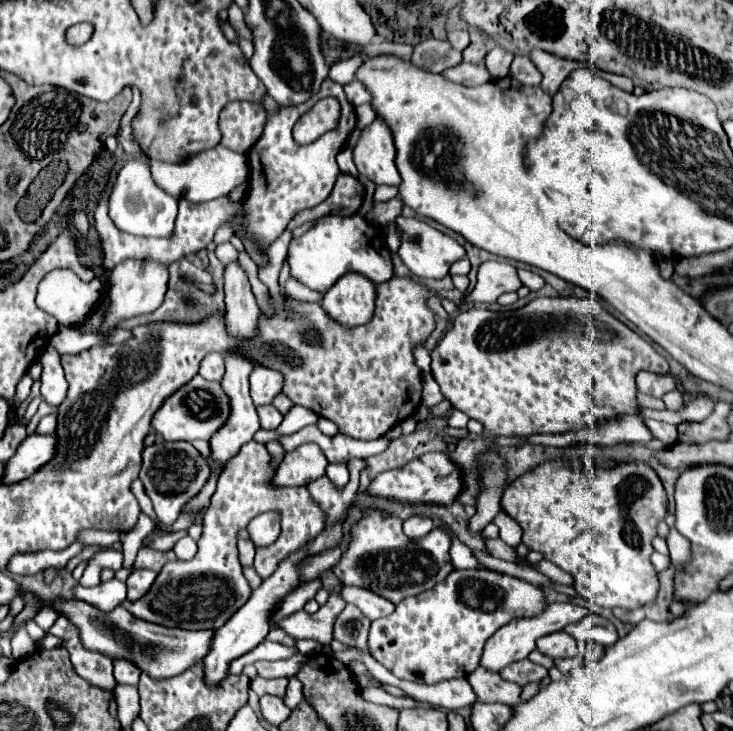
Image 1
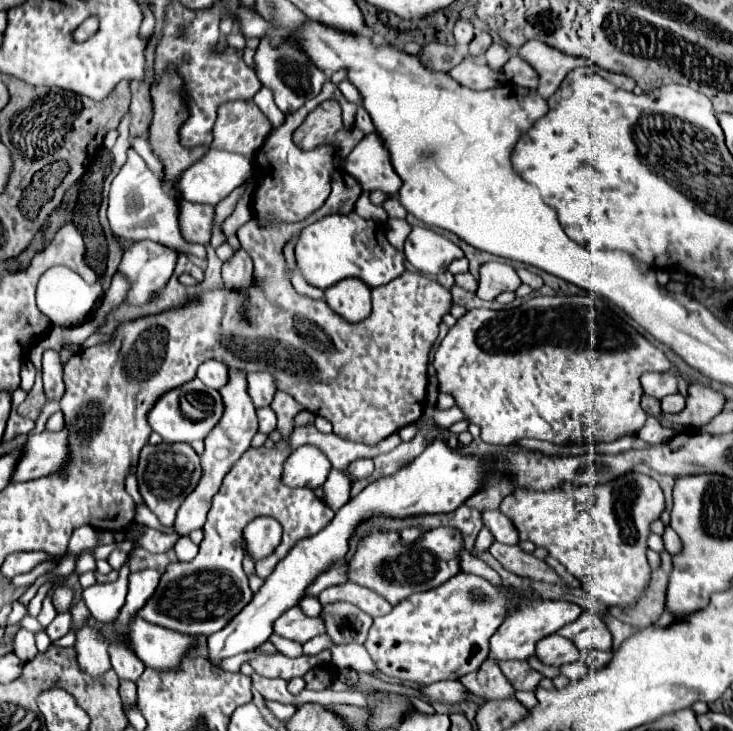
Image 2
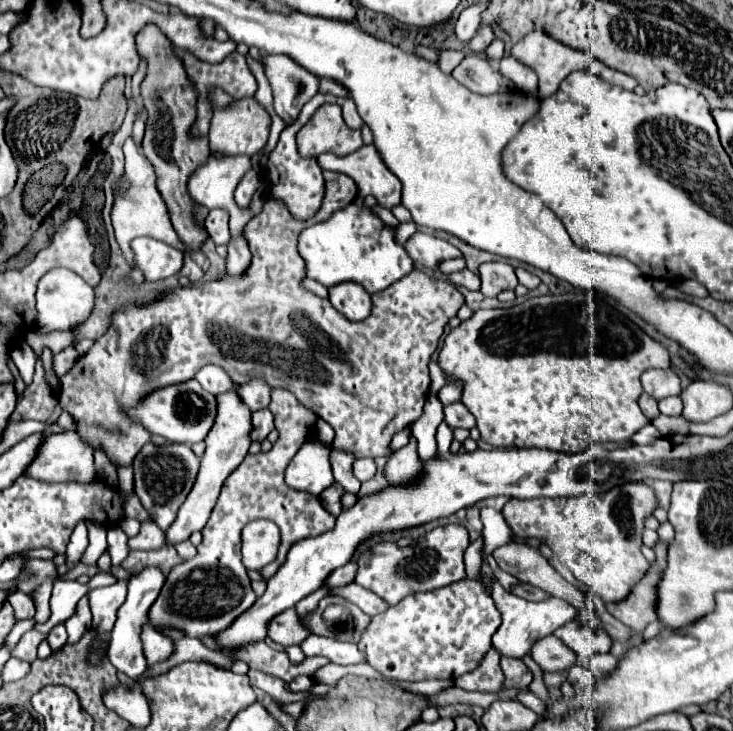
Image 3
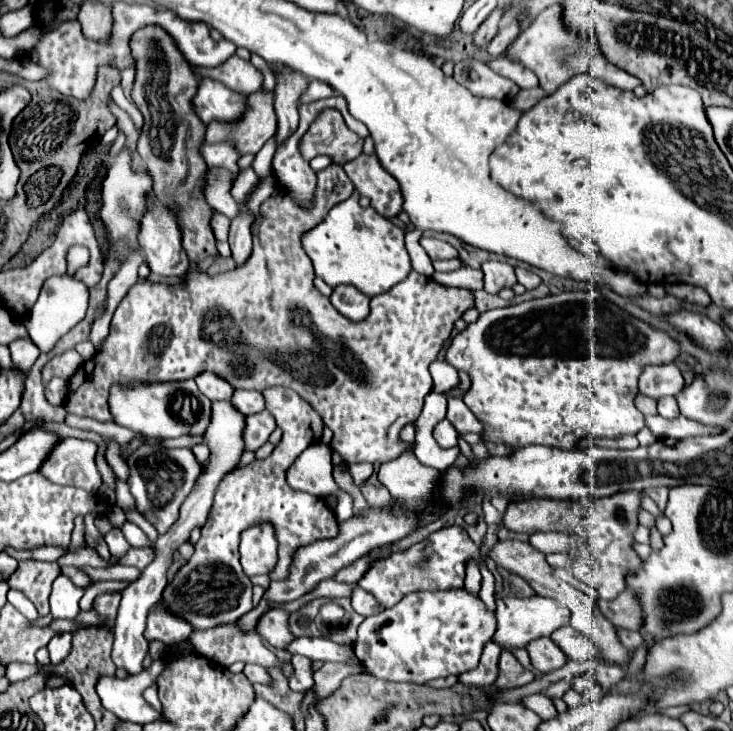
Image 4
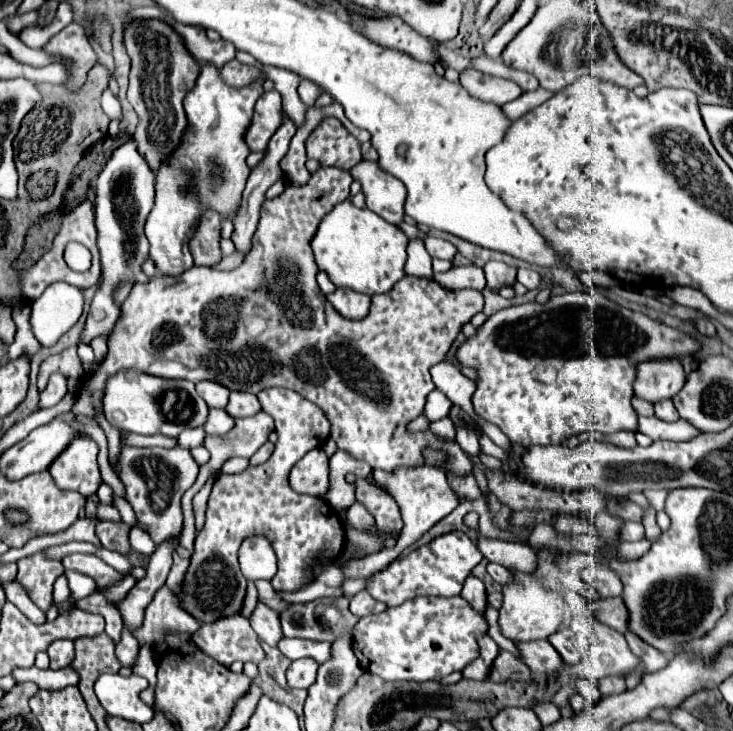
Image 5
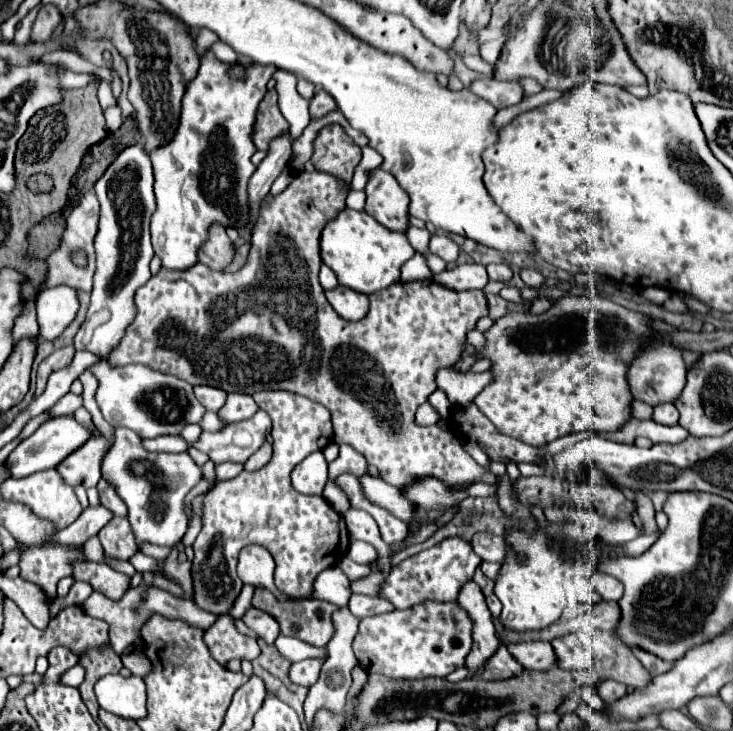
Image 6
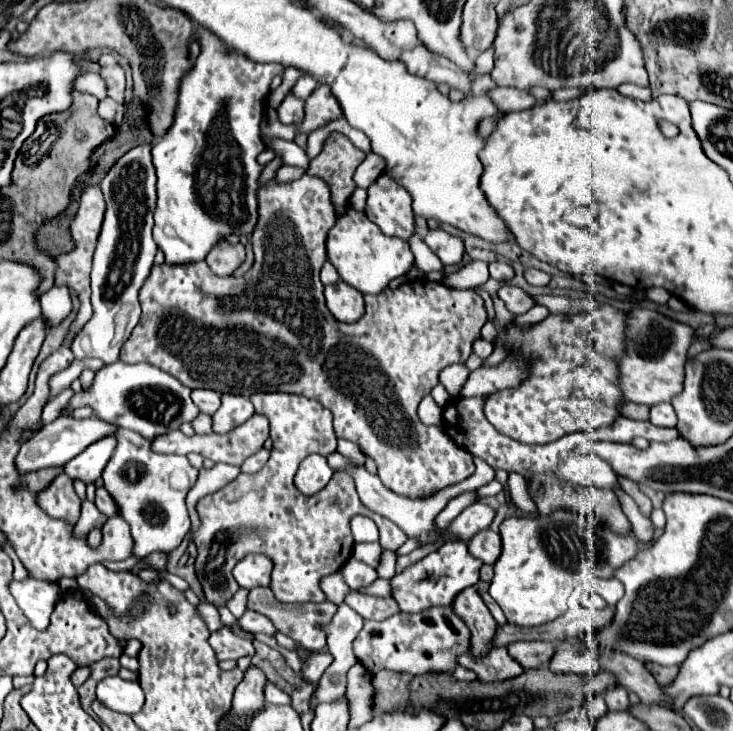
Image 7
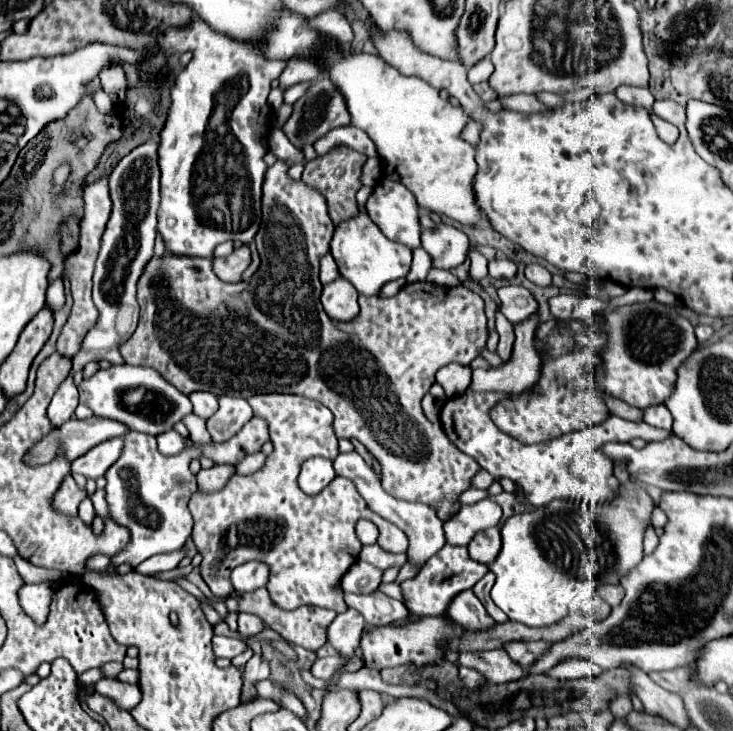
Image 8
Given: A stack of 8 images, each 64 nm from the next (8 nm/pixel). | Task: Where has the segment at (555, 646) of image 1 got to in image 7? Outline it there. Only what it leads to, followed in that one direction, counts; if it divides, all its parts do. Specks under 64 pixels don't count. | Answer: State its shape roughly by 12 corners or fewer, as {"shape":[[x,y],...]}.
{"shape":[[514,642],[510,656],[524,668],[542,668],[554,656],[550,642]]}

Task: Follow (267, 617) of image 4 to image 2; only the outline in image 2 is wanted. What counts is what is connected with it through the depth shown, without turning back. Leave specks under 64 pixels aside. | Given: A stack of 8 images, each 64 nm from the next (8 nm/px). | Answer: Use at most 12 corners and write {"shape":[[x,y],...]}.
{"shape":[[294,606],[274,622],[274,632],[302,644],[326,634],[320,616]]}

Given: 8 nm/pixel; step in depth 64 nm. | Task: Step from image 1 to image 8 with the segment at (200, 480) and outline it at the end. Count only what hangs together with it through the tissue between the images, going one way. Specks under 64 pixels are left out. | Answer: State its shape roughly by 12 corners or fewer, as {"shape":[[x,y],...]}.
{"shape":[[126,432],[106,472],[112,558],[134,568],[190,536],[196,476],[184,450]]}

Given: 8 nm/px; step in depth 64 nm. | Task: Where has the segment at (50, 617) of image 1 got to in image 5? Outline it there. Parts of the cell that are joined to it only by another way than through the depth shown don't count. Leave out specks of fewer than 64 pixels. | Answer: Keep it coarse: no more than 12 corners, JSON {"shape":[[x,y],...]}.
{"shape":[[42,554],[18,560],[16,582],[42,612],[52,606],[60,562]]}

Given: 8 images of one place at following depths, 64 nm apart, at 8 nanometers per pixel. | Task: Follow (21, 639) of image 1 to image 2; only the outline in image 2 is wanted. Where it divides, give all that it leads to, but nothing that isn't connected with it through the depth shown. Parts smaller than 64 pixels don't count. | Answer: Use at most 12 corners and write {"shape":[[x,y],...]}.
{"shape":[[21,629],[14,654],[28,662],[36,654],[34,634]]}

